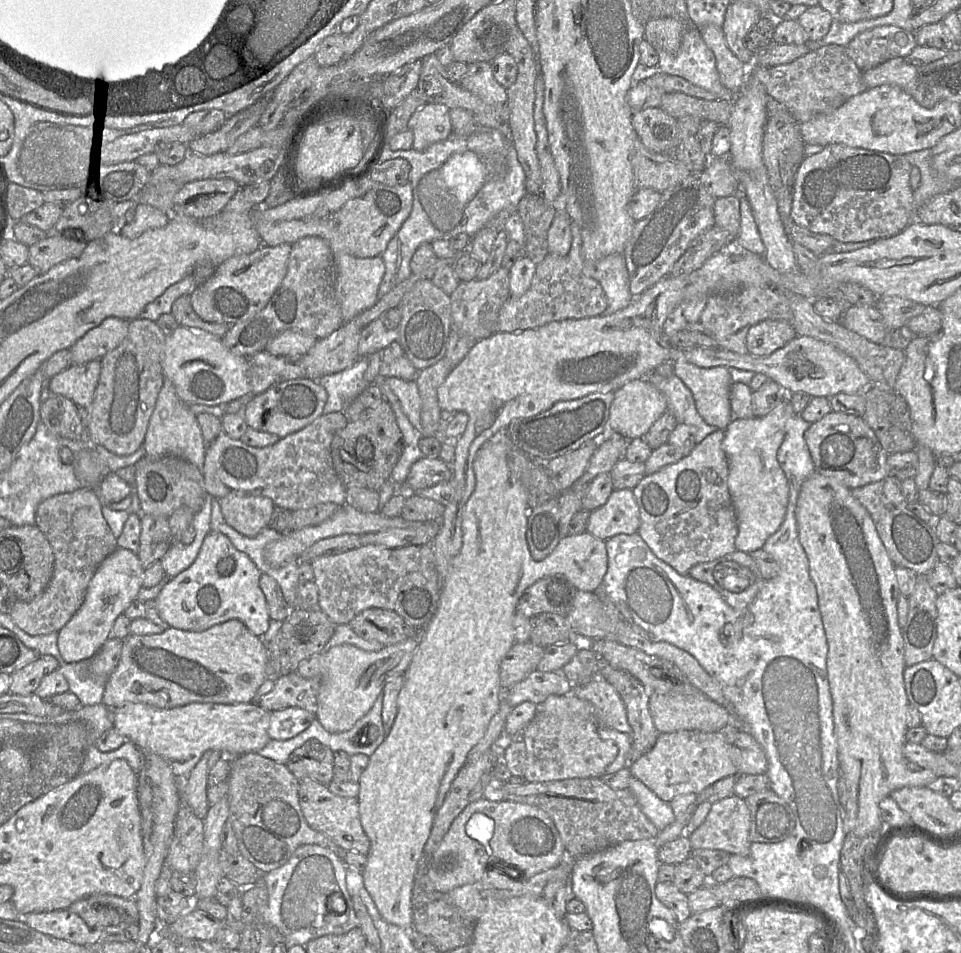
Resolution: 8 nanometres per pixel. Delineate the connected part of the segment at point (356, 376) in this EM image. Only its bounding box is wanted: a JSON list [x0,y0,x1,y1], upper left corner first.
[317,357,369,414]

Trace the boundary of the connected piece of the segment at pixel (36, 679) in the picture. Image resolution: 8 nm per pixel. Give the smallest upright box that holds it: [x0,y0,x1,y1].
[9,656,59,696]

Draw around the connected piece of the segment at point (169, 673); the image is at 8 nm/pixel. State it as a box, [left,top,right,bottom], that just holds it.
[102,620,272,709]

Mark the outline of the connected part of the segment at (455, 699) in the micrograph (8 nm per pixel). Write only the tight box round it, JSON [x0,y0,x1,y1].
[357,434,608,932]

